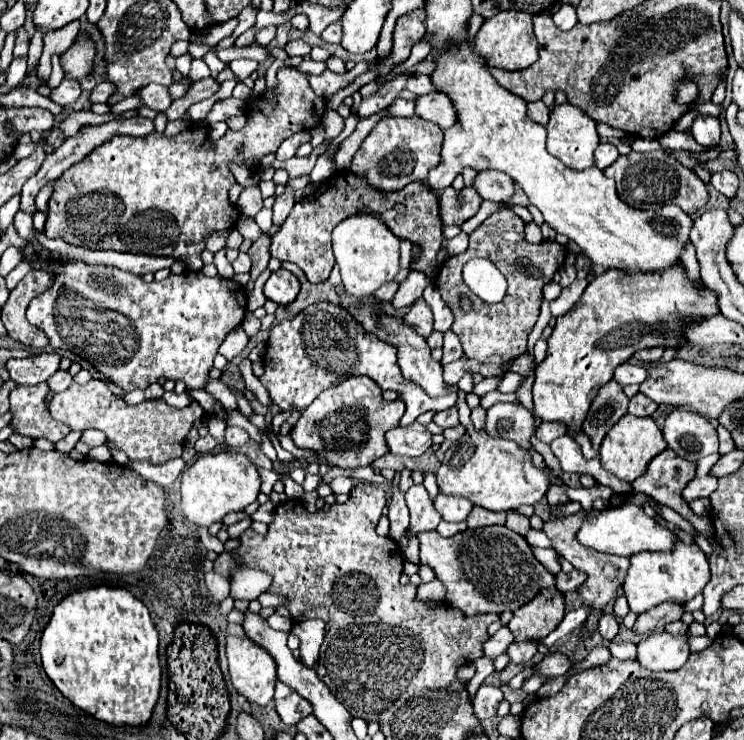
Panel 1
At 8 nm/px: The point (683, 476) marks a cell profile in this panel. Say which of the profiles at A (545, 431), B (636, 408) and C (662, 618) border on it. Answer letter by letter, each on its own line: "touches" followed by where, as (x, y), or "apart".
A: apart
B: apart
C: apart

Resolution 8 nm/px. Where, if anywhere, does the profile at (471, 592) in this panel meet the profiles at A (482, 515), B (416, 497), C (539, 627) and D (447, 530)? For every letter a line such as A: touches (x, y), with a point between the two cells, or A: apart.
A: touches (485, 526)
B: touches (425, 531)
C: touches (533, 597)
D: touches (451, 535)

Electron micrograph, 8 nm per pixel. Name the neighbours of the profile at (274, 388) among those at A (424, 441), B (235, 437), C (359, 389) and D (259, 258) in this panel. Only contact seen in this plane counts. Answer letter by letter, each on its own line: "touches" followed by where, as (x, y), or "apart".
A: touches (408, 424)
B: apart
C: touches (342, 382)
D: apart

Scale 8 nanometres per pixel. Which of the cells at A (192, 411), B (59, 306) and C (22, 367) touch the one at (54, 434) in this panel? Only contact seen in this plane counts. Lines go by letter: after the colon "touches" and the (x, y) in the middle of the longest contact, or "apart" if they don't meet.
A: touches (51, 415)
B: apart
C: touches (31, 385)

